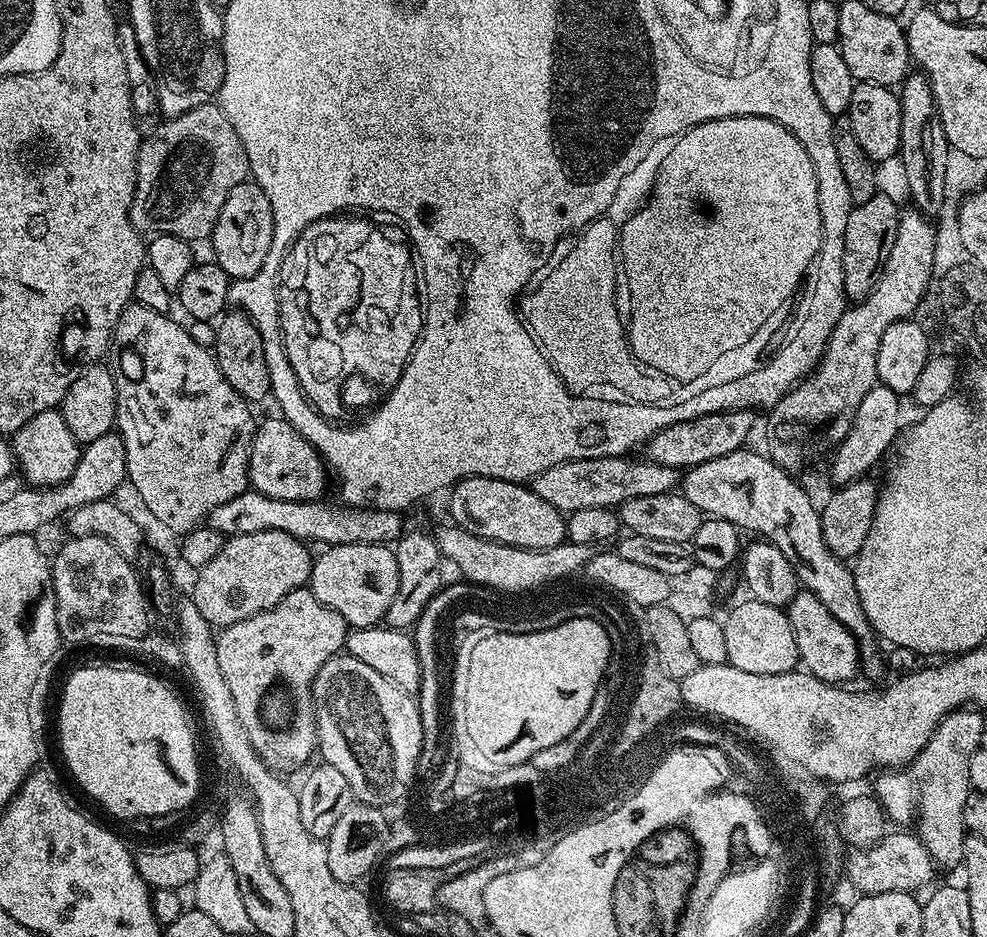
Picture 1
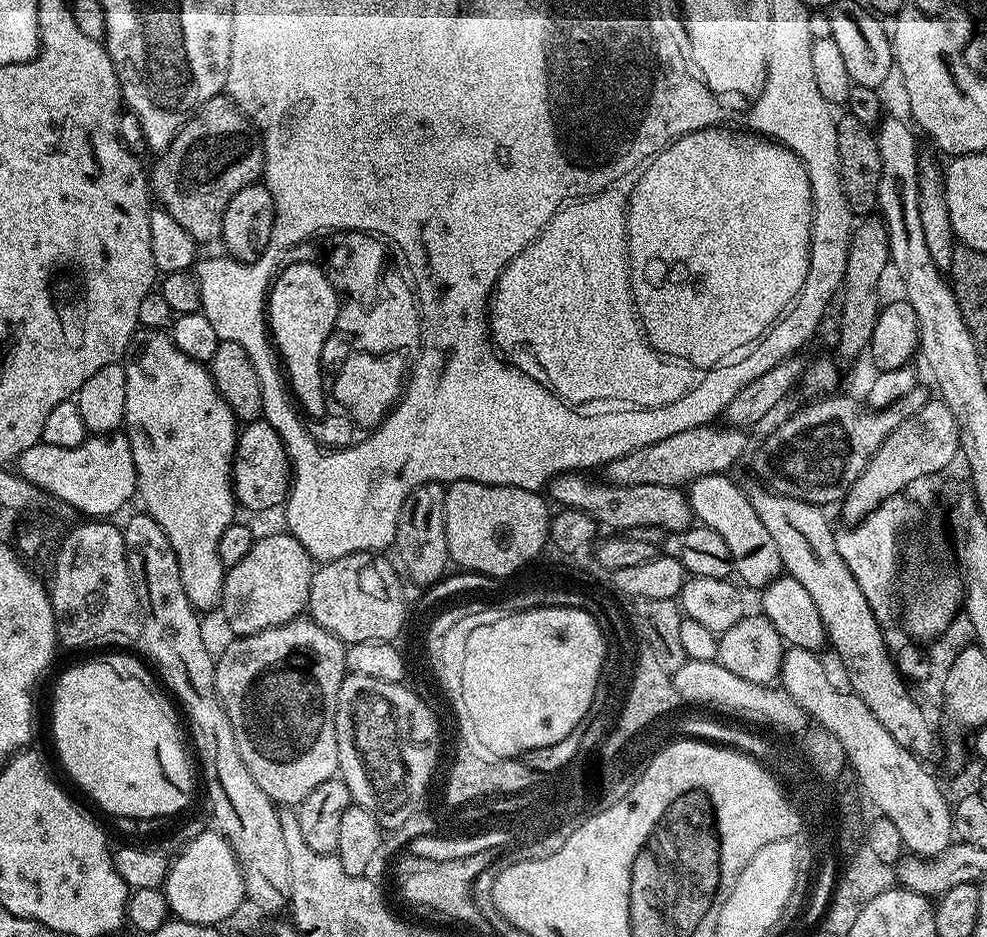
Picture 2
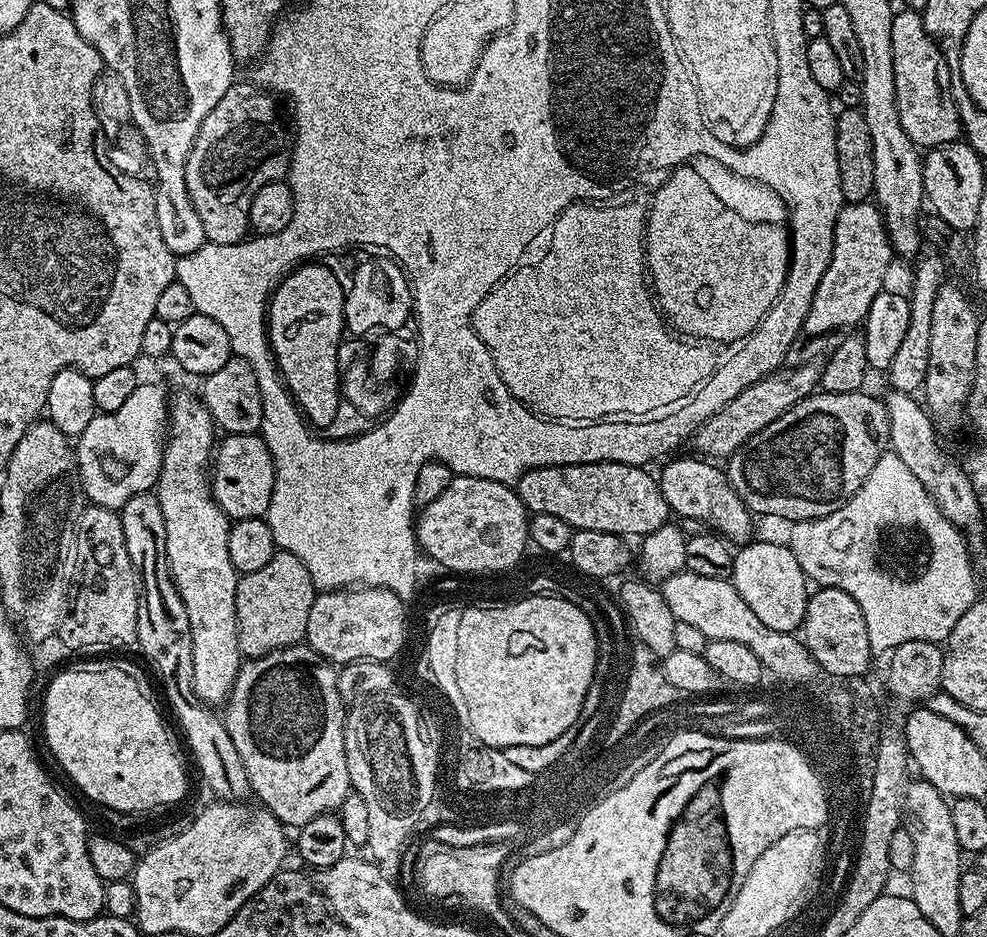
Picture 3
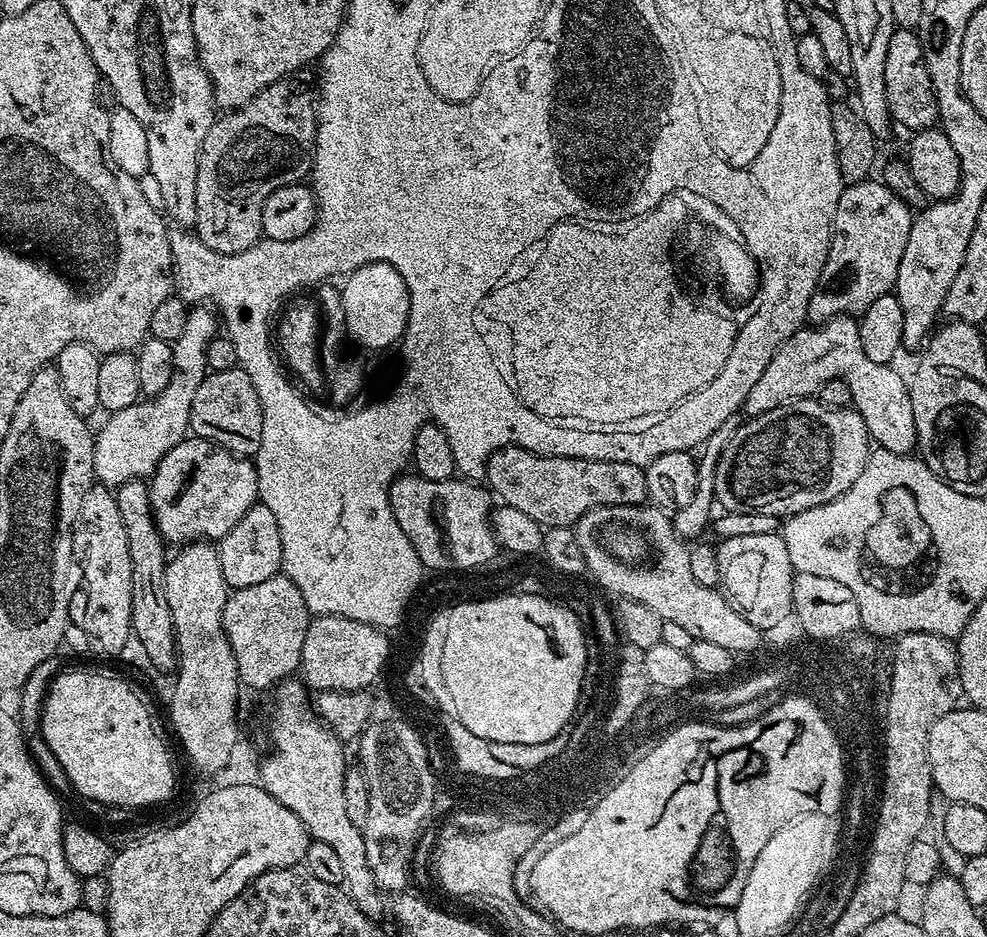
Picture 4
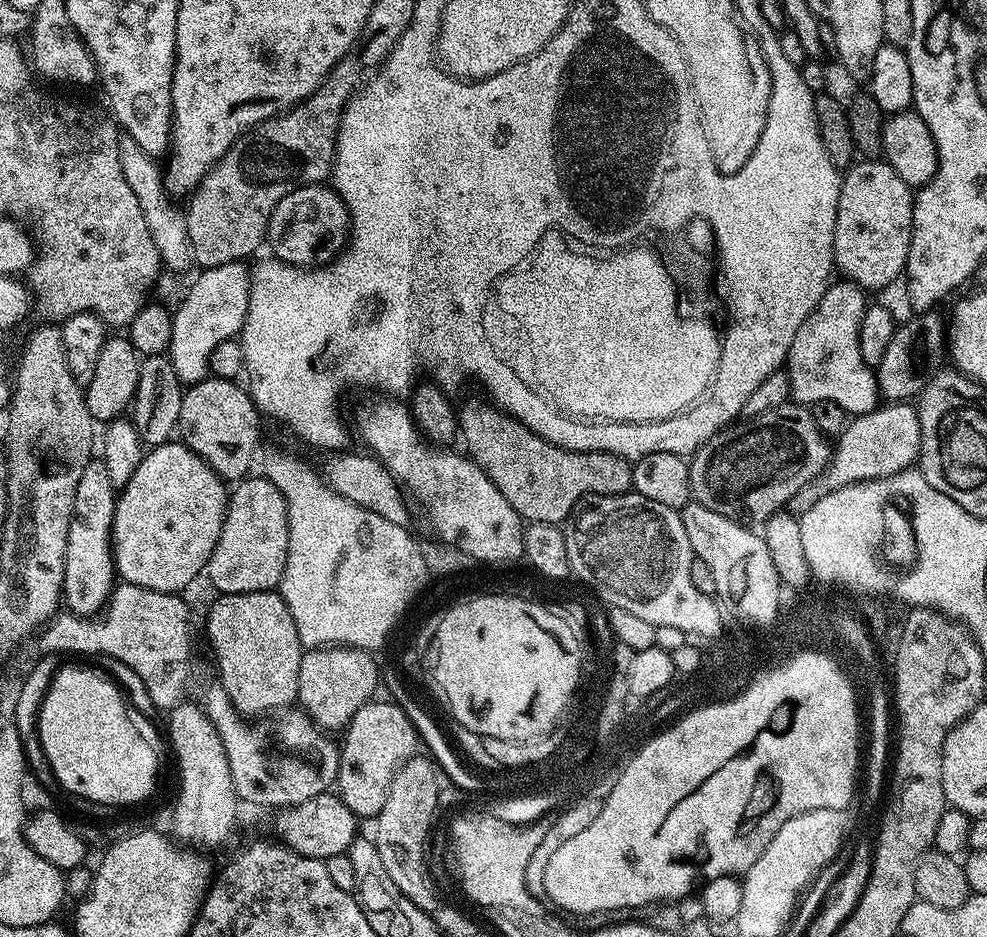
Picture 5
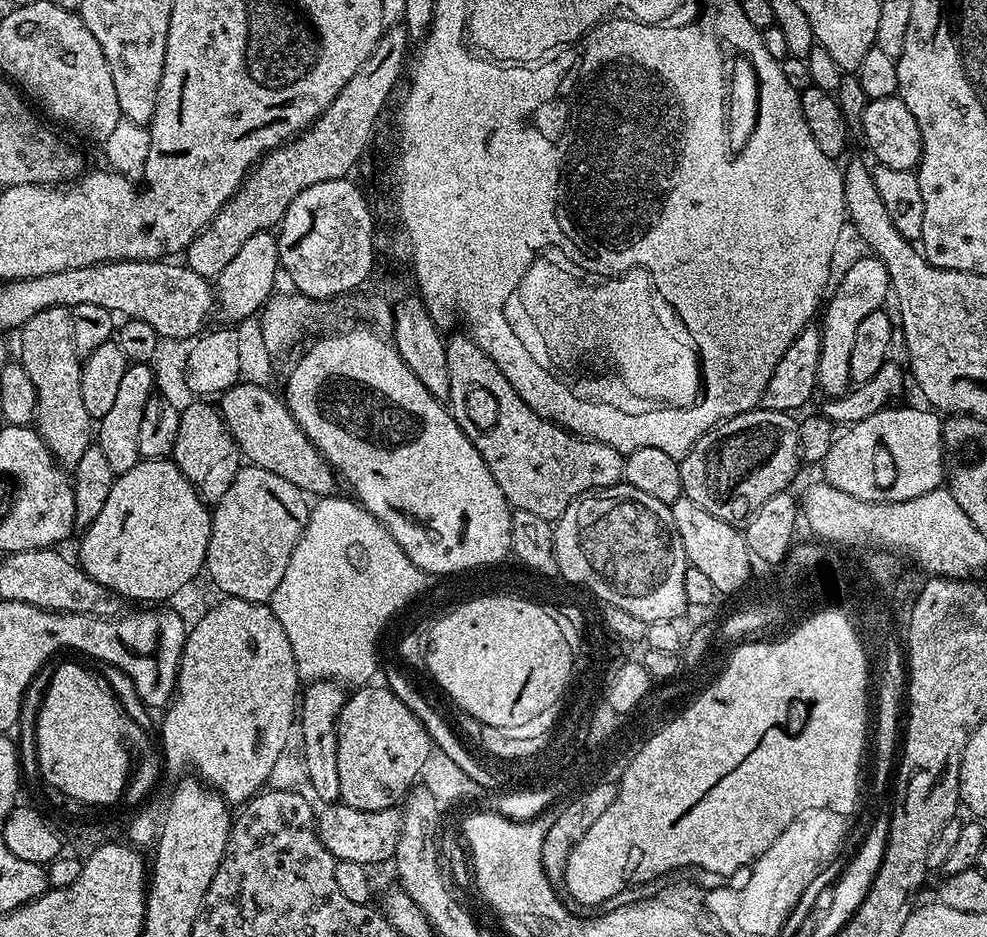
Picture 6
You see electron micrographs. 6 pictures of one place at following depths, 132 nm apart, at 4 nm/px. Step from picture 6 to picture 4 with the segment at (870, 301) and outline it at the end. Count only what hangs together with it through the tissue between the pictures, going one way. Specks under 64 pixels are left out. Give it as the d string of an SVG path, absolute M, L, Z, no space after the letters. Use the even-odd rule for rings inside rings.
M835 316L825 324L798 329L778 346L774 358L770 358L770 366L762 370L758 382L746 394L742 412L748 418L761 416L793 400L815 397L826 382L842 379L850 386L851 407L866 422L871 443L876 448L907 456L916 448L914 406L910 406L905 377L903 380L894 369L892 364L879 364L866 358L860 325L853 317Z

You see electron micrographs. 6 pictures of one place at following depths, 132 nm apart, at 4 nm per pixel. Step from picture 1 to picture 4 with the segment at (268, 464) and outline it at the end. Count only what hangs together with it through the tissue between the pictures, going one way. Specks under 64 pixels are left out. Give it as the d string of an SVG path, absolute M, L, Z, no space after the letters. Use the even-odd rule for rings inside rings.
M195 434L158 462L148 480L148 493L160 536L175 546L219 542L260 499L255 463Z

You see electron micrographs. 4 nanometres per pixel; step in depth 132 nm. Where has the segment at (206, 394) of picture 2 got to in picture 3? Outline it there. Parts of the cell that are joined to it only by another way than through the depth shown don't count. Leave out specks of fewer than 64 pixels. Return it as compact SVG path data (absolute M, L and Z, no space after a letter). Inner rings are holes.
M199 395L180 396L171 401L168 410L168 422L166 425L166 439L163 441L164 457L160 467L160 476L156 479L155 493L158 498L158 506L162 506L162 519L166 521L166 554L168 555L168 569L172 575L174 586L182 598L182 606L186 606L186 618L190 618L190 646L194 654L194 682L196 683L196 693L198 698L209 706L220 706L225 703L234 684L234 678L238 674L242 657L238 646L238 618L236 617L236 581L238 573L234 562L230 562L230 534L228 533L230 521L228 516L216 504L212 497L212 486L210 483L210 465L214 455L214 449L218 443L218 429L216 423L212 421L210 410L206 410L204 401Z

